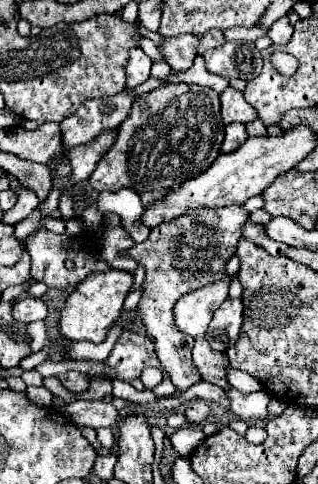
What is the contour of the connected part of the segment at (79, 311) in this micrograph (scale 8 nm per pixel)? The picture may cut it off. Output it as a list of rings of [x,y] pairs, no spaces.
[[[110,269],[104,273],[88,275],[82,283],[76,285],[74,293],[68,297],[64,311],[60,313],[60,335],[70,341],[92,341],[102,343],[114,325],[114,321],[122,313],[124,299],[134,283],[134,277],[128,271]]]

